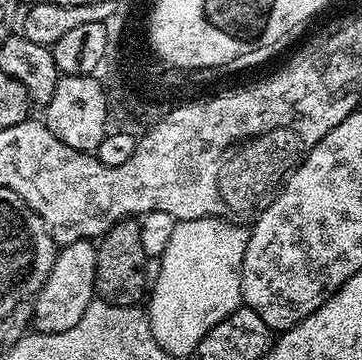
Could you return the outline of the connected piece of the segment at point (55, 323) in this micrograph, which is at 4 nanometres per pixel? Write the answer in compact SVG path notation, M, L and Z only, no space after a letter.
M94 241L74 242L62 247L55 255L55 263L39 293L33 298L33 326L40 334L69 332L85 308L96 297L95 277L97 276L97 246Z

